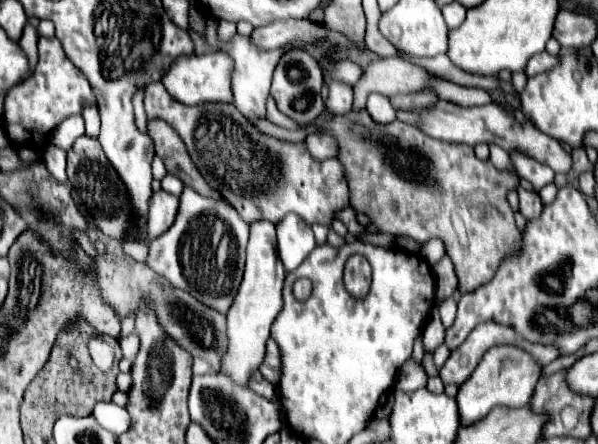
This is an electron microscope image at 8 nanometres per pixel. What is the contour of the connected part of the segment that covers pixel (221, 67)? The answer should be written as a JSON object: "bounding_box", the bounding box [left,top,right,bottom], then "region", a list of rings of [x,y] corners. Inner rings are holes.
{"bounding_box":[162,52,232,104],"region":[[[210,52],[202,56],[188,54],[188,56],[178,56],[178,60],[170,64],[166,74],[162,76],[162,84],[166,86],[168,94],[182,104],[232,102],[230,74],[232,74],[232,60],[222,52]]]}

